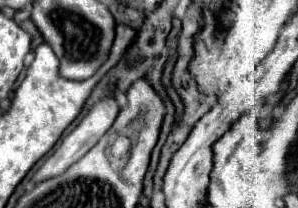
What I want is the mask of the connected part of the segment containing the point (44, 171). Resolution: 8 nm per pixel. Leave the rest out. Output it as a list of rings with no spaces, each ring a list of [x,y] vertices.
[[[105,98],[105,100],[97,102],[89,110],[89,114],[81,120],[81,124],[67,138],[63,138],[63,142],[55,150],[55,154],[51,154],[45,160],[45,164],[35,172],[33,184],[59,176],[71,164],[75,164],[79,158],[83,158],[99,142],[99,138],[111,128],[117,114],[119,114],[119,106],[117,106],[115,98]]]

